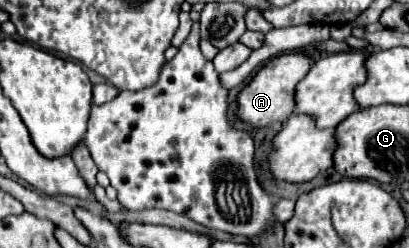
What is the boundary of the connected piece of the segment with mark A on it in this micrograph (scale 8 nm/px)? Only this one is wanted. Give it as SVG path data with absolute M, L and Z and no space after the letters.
M291 52L291 54L281 54L271 58L269 64L263 66L255 74L255 78L241 90L239 118L257 128L271 126L275 122L283 124L295 112L295 86L301 82L301 78L307 76L313 64L315 64L315 58L305 52Z

